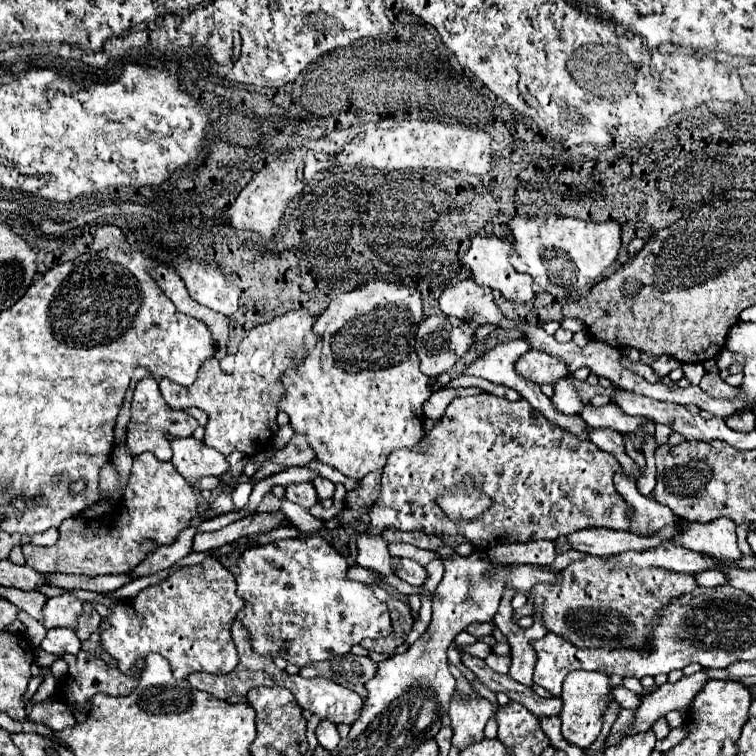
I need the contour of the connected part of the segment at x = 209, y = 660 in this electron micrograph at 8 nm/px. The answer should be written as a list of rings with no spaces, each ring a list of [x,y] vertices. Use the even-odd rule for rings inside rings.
[[[208,556],[202,564],[184,566],[164,582],[142,590],[136,598],[112,606],[112,626],[102,632],[102,646],[116,658],[124,674],[138,656],[148,652],[162,654],[178,680],[188,678],[192,672],[230,674],[238,666],[230,626],[242,608],[244,600],[236,596],[236,578],[218,558]]]

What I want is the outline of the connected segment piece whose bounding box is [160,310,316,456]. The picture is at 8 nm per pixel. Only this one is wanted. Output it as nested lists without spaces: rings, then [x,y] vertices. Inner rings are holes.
[[[298,310],[274,318],[268,324],[260,324],[248,332],[236,352],[236,368],[232,374],[216,368],[216,358],[206,358],[198,370],[198,378],[190,388],[160,380],[162,398],[170,408],[196,406],[208,414],[204,444],[216,448],[224,456],[238,450],[242,454],[256,454],[268,450],[272,436],[276,434],[276,400],[282,396],[280,376],[286,368],[294,366],[306,356],[306,350],[314,346],[316,336],[312,332],[314,316]]]

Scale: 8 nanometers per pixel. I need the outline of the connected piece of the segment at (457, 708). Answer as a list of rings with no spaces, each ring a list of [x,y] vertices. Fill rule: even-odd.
[[[450,664],[448,668],[456,678],[456,692],[468,698],[466,702],[452,700],[450,704],[450,718],[452,718],[452,730],[454,730],[452,746],[458,750],[464,750],[466,746],[472,746],[484,738],[484,726],[490,720],[490,716],[498,710],[498,706],[480,698],[454,664]]]

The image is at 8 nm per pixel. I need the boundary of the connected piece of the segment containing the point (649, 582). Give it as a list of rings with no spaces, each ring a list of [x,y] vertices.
[[[586,556],[582,562],[572,562],[562,572],[562,582],[558,586],[536,586],[530,594],[534,596],[534,610],[540,610],[544,616],[544,626],[548,632],[562,634],[562,638],[574,642],[574,646],[582,648],[636,648],[636,650],[648,650],[648,626],[652,618],[656,618],[656,612],[670,602],[670,598],[676,598],[688,590],[694,590],[696,582],[692,574],[678,574],[668,570],[610,570],[606,566],[606,558],[594,558]]]

